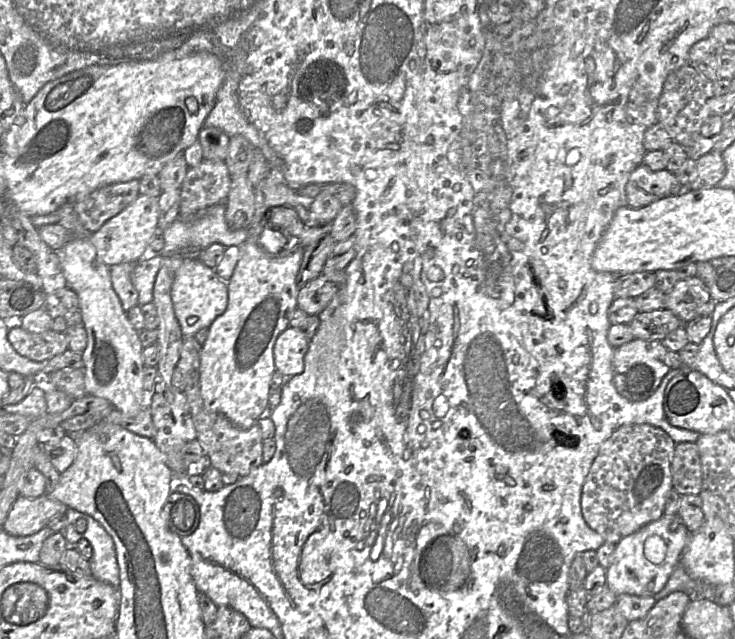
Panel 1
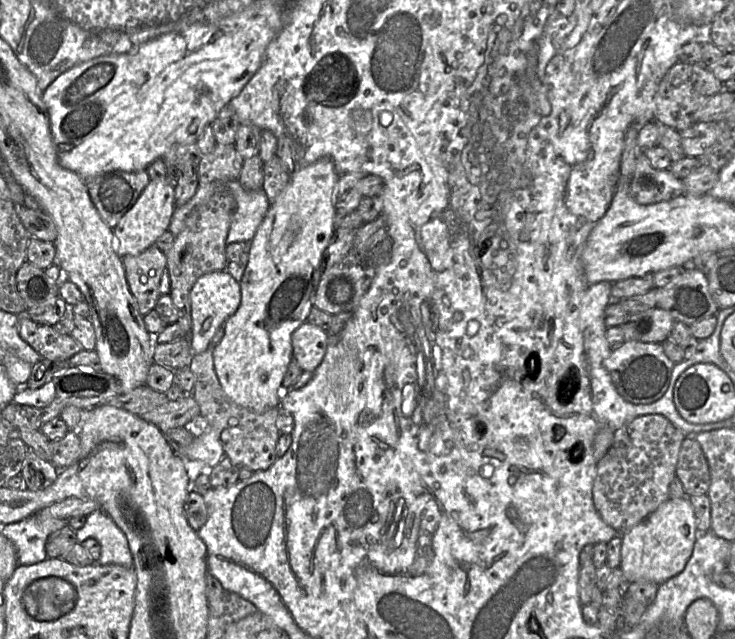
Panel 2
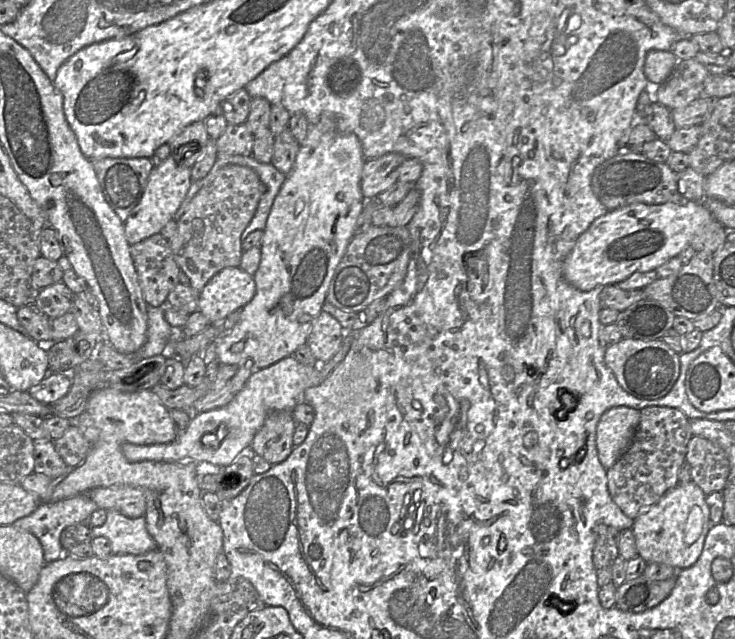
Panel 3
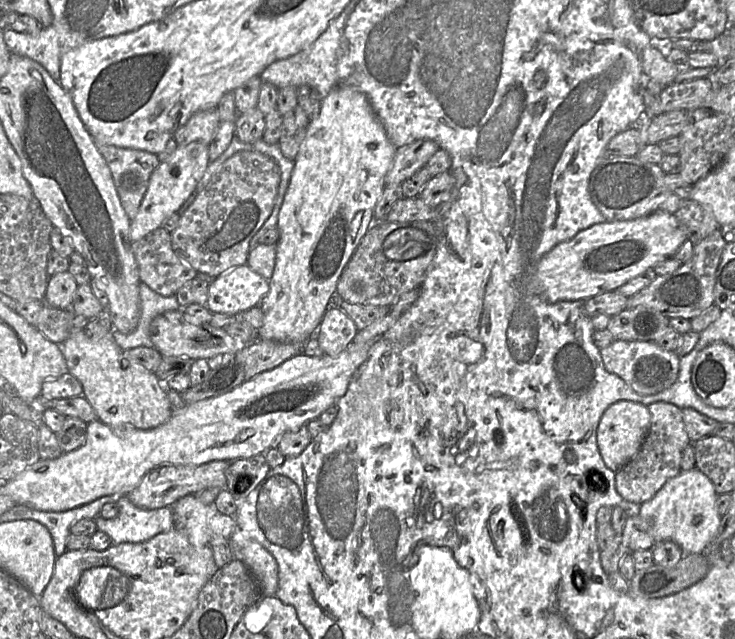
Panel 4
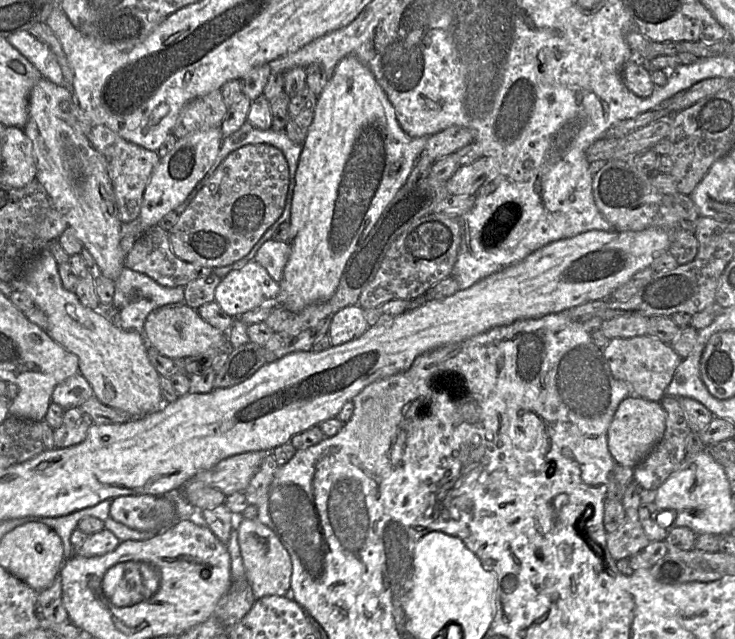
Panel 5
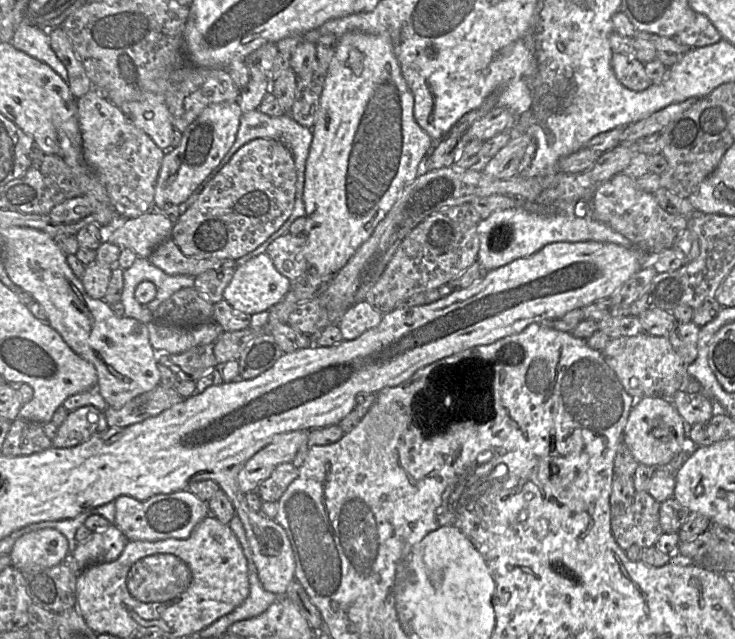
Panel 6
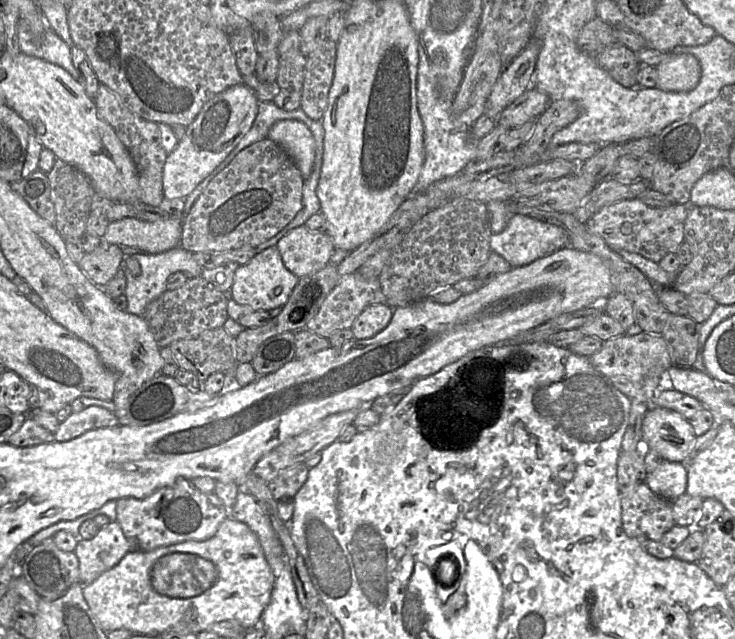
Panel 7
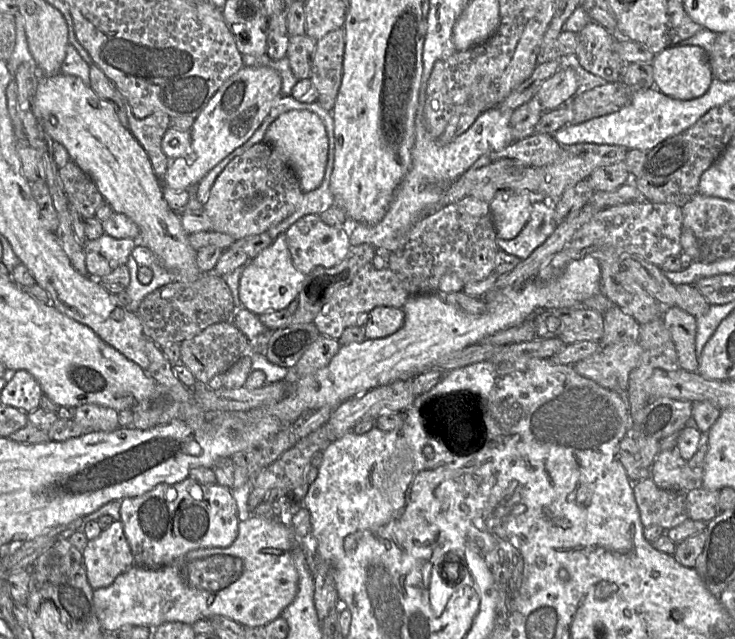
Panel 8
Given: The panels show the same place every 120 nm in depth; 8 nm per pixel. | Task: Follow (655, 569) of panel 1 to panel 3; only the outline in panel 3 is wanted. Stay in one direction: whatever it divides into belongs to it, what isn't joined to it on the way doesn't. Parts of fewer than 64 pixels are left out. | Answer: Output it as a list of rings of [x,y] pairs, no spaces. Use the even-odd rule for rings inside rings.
[[[693,481],[676,485],[634,521],[632,531],[638,556],[648,564],[664,563],[676,570],[690,568],[698,561],[712,527],[706,495]]]

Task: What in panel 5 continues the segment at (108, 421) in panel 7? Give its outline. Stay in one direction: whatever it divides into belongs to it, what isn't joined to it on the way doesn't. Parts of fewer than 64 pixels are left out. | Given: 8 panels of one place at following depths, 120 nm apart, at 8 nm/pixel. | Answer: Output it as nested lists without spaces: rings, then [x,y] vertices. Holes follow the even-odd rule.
[[[79,407],[65,410],[62,424],[54,431],[55,448],[68,448],[83,442],[93,424],[90,415]]]

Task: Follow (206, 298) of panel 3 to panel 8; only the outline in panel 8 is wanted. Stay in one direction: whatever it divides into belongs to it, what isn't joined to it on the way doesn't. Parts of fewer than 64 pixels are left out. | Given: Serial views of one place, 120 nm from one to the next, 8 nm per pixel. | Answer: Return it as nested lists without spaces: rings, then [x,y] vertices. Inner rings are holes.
[[[281,233],[273,243],[245,265],[239,281],[241,306],[255,315],[283,310],[295,300],[305,274],[293,264],[287,247],[286,234]]]

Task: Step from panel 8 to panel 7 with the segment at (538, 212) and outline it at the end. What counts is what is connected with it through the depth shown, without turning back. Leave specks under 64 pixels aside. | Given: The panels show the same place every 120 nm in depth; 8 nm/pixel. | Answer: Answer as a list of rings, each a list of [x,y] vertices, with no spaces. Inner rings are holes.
[[[515,214],[500,233],[493,233],[490,249],[501,255],[511,266],[517,267],[550,254],[570,243],[567,232],[560,226],[527,215]]]

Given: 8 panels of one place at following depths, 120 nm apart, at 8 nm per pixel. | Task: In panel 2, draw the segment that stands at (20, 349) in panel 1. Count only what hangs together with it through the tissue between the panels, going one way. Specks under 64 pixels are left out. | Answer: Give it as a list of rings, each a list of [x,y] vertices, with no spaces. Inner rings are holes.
[[[27,313],[19,317],[19,335],[41,358],[49,360],[68,360],[84,350],[72,336],[59,333],[53,326],[33,321]]]

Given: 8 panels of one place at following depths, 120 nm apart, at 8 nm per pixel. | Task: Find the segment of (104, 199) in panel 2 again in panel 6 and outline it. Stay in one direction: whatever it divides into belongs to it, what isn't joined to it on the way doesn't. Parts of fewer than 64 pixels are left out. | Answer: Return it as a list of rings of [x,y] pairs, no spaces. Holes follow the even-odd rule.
[[[95,88],[77,99],[77,117],[84,160],[105,187],[117,214],[131,219],[154,211],[155,187],[165,151]]]

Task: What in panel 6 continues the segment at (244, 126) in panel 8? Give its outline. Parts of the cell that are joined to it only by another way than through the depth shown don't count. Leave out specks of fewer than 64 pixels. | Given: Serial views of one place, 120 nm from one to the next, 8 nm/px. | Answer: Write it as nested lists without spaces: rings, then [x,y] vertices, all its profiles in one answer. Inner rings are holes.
[[[236,101],[211,104],[189,125],[179,145],[166,151],[155,187],[155,210],[179,206],[189,198],[235,142],[242,115]]]

